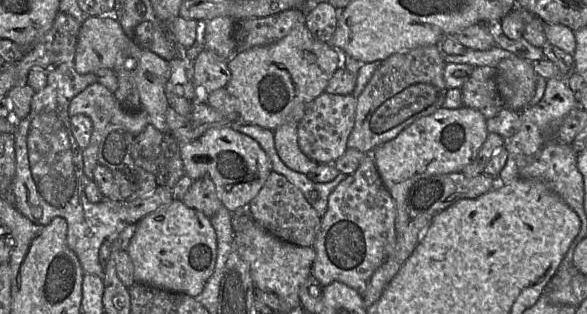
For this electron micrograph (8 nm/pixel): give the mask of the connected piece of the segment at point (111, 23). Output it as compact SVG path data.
M114 16L88 17L81 24L73 63L79 74L94 73L100 68L114 70L123 67L130 71L138 90L141 109L146 111L150 124L163 133L170 132L166 121L169 103L165 94L170 77L170 61L138 45L124 32Z

